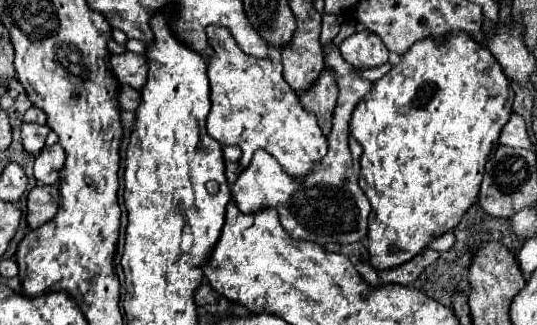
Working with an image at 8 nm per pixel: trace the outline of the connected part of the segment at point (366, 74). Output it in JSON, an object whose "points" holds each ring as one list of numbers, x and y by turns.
{"points":[[386,63,386,65,382,65,382,67,378,67,378,69,354,69,362,79,368,79,368,81,376,81,376,79,380,79,384,73,388,73,390,71,390,63]]}

